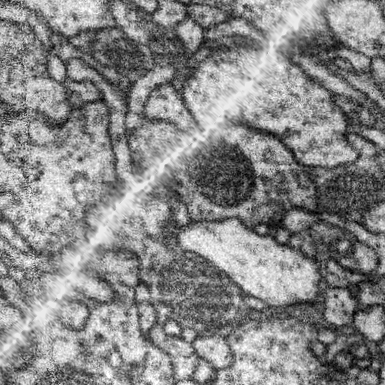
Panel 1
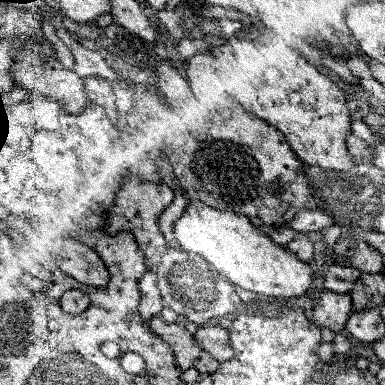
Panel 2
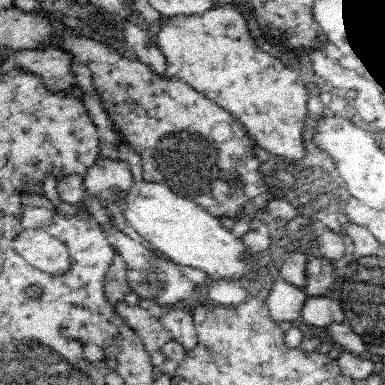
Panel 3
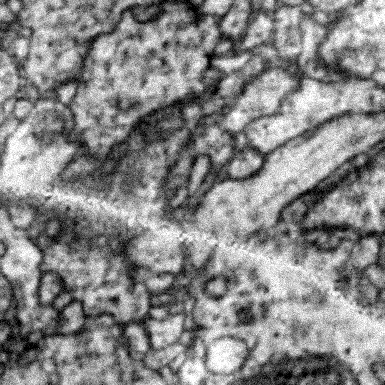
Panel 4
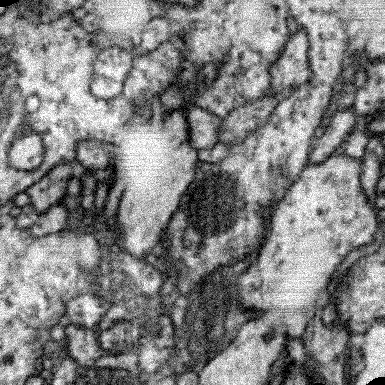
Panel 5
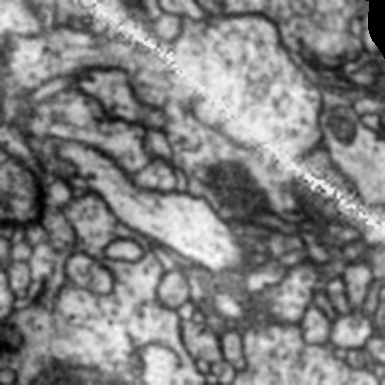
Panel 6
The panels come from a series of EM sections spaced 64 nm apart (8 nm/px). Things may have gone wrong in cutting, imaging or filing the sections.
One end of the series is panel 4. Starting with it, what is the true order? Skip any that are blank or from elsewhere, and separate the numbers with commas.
4, 6, 5, 3, 2, 1

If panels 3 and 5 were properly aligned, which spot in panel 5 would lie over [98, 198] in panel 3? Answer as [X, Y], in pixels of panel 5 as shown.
[168, 119]

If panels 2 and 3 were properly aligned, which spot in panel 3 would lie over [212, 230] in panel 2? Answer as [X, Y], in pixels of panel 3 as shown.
[172, 220]

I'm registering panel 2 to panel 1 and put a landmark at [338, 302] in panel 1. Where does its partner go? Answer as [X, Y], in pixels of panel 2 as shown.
[337, 305]

